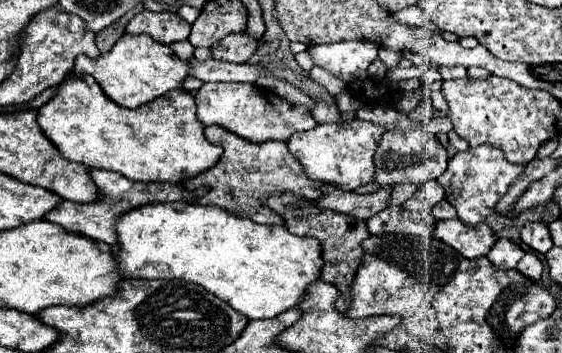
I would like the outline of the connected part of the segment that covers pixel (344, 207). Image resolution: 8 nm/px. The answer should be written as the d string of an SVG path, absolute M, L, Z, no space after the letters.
M325 186L323 198L317 200L315 204L319 208L337 210L341 214L349 214L353 218L367 220L373 214L385 210L389 206L389 200L391 200L391 190L385 190L385 188L361 196L357 192L345 192L335 186Z

